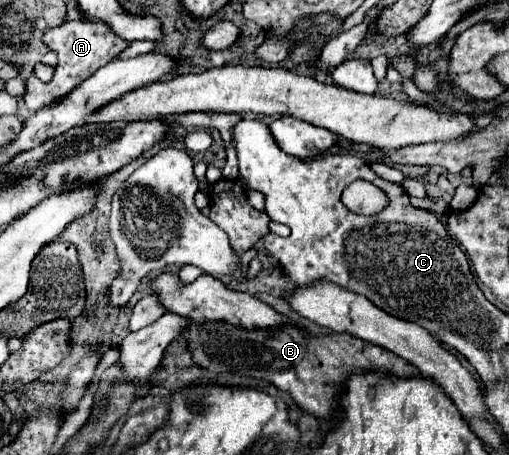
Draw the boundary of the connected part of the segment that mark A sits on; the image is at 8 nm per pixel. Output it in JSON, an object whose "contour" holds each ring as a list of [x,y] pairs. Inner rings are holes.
{"contour":[[[66,21],[64,25],[46,33],[44,43],[58,53],[58,65],[54,71],[54,79],[50,83],[40,83],[35,76],[30,76],[26,81],[26,93],[22,97],[26,106],[31,111],[38,111],[44,103],[54,103],[58,97],[64,97],[70,89],[82,83],[86,77],[96,73],[102,65],[112,61],[122,49],[126,49],[126,41],[116,37],[108,25],[98,21]]]}

